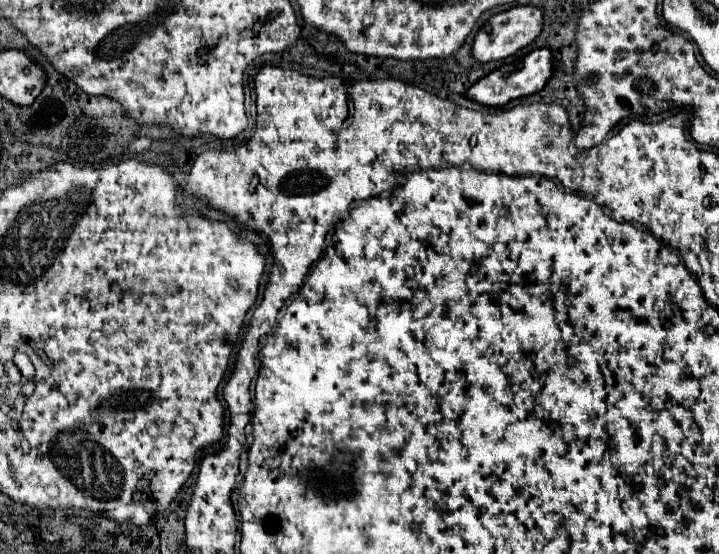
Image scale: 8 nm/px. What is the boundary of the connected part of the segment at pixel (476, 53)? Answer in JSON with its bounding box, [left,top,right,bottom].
[472,6,542,62]

